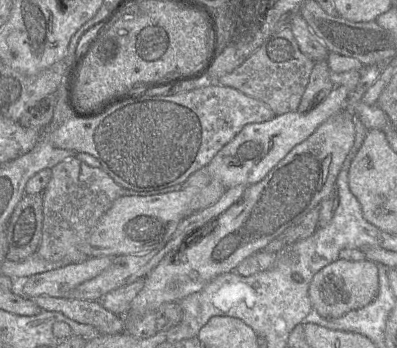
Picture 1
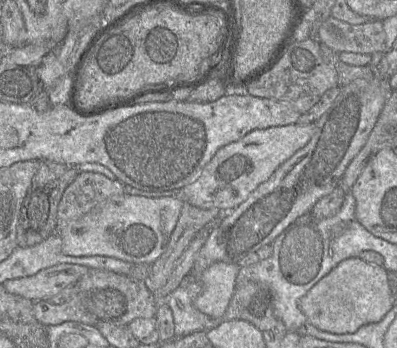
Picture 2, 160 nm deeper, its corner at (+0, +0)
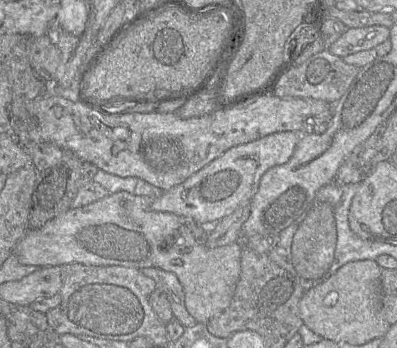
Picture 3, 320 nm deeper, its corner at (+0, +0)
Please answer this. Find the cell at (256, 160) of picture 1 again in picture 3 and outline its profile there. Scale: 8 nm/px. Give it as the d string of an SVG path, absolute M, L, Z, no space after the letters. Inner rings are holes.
M295 131L277 132L277 133L267 135L265 137L262 137L258 140L255 140L255 141L252 141L252 142L249 142L246 144L241 144L241 145L231 147L226 152L224 152L221 156L214 159L208 165L206 165L205 167L200 169L198 172L196 172L192 176L190 176L183 183L181 183L181 184L179 184L179 185L177 185L167 191L164 191L164 193L160 197L153 200L153 202L151 204L151 209L154 211L159 211L159 212L170 212L170 213L173 213L173 214L175 214L175 215L177 215L187 221L190 221L191 223L196 223L196 224L199 224L200 226L211 227L213 224L215 224L216 222L221 220L223 217L228 216L229 214L234 212L238 207L240 207L240 205L243 205L245 203L250 202L250 200L253 198L253 196L257 192L257 189L258 189L258 186L260 183L260 179L264 175L264 173L266 173L266 171L268 171L270 168L272 168L274 166L282 165L282 164L286 163L291 158L291 156L294 153L295 147L296 147L297 143L299 142L302 134L311 134L311 133L303 133L303 132L295 132Z

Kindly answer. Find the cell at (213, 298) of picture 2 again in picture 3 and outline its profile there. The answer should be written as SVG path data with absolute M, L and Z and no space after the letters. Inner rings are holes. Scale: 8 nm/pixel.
M116 192L86 206L69 208L42 227L28 229L13 253L21 264L41 268L81 263L93 266L117 265L137 269L155 267L172 272L183 286L187 311L198 323L205 324L224 311L231 303L240 277L242 241L208 248L193 236L190 221L170 212L152 210L153 200L148 196Z

